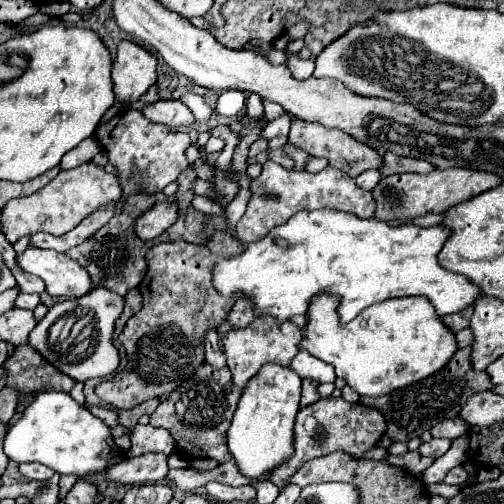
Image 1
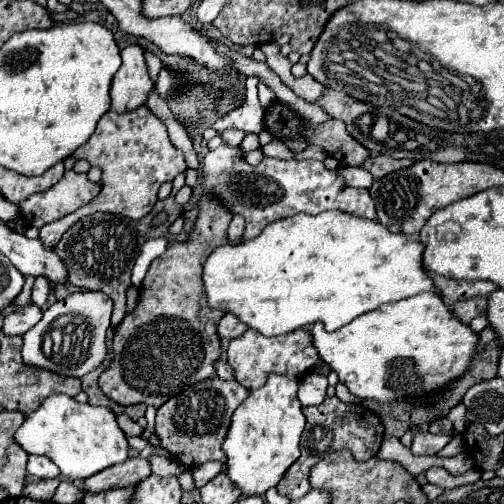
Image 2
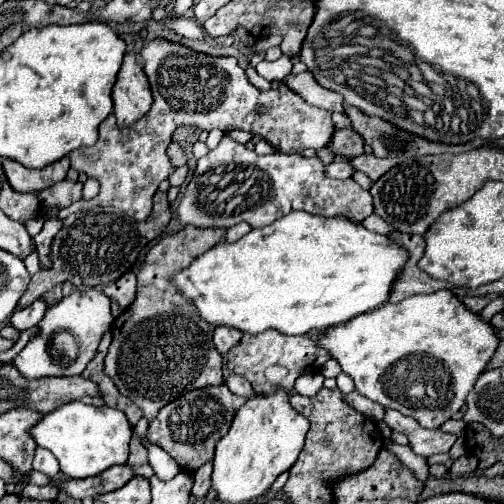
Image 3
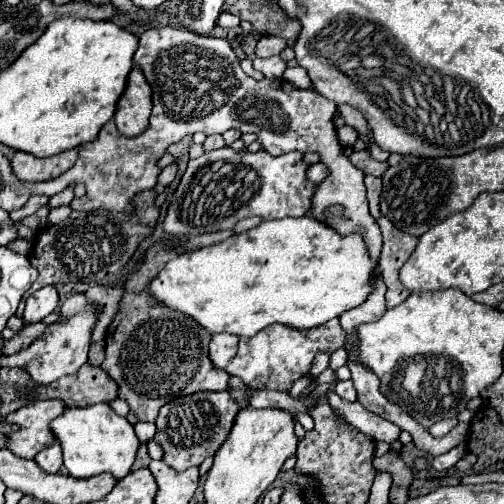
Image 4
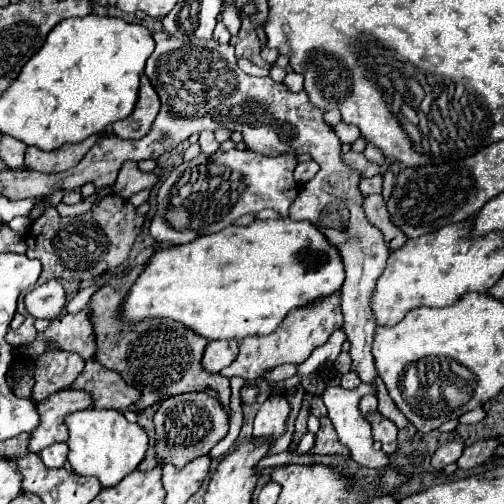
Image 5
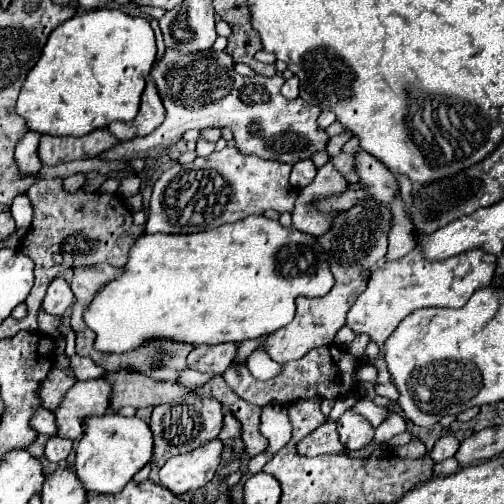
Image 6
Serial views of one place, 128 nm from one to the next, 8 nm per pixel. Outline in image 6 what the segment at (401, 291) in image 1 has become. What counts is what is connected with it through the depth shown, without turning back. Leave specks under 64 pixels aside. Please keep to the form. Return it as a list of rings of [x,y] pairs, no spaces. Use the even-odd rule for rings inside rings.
[[[248,216],[244,220],[238,220],[234,224],[224,224],[216,230],[206,230],[206,232],[198,232],[198,234],[180,234],[180,236],[172,236],[172,234],[142,234],[134,246],[130,248],[130,256],[128,256],[128,264],[126,264],[126,272],[110,282],[108,286],[104,286],[96,298],[92,300],[90,308],[84,314],[86,324],[96,332],[96,350],[100,352],[128,352],[134,350],[136,346],[144,344],[150,338],[170,338],[170,340],[180,340],[180,342],[188,342],[194,346],[200,344],[222,344],[222,342],[244,342],[244,340],[254,340],[260,336],[268,336],[280,328],[284,328],[292,318],[294,318],[294,310],[296,304],[294,300],[298,296],[324,296],[330,288],[334,286],[334,276],[328,268],[328,260],[324,250],[320,248],[320,244],[316,242],[314,236],[308,236],[292,226],[282,226],[276,220],[268,220],[264,216]]]

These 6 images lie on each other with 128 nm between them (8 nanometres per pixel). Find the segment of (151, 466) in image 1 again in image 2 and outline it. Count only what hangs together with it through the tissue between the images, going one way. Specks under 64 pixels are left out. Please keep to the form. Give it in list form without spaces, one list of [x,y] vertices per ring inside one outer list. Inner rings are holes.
[[[136,456],[136,458],[128,458],[122,464],[106,468],[104,472],[98,472],[96,476],[90,476],[88,480],[84,480],[84,488],[88,492],[104,492],[110,488],[136,486],[140,484],[140,480],[146,480],[150,474],[152,474],[150,462]]]

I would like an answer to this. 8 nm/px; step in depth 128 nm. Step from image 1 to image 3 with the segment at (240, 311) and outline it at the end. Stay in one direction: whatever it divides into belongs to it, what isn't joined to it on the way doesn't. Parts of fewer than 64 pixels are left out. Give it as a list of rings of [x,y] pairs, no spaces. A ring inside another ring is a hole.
[[[216,328],[214,330],[214,346],[224,356],[234,344],[238,344],[242,338],[242,332],[236,328]]]

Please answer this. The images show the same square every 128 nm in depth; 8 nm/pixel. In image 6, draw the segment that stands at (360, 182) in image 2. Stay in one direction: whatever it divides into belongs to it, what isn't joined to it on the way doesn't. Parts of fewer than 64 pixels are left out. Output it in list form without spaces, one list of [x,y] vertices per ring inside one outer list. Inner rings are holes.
[[[302,160],[302,162],[296,162],[292,166],[292,174],[290,174],[290,184],[294,188],[304,188],[308,186],[316,176],[316,166],[312,164],[312,160]]]

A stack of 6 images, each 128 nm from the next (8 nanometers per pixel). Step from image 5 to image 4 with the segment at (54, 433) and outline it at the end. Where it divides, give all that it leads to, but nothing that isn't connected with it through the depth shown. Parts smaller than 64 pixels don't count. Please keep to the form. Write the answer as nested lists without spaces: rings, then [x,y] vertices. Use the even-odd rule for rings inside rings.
[[[44,400],[28,404],[8,416],[8,424],[16,424],[16,432],[8,432],[6,448],[20,458],[34,458],[40,450],[50,444],[56,444],[56,438],[50,432],[50,422],[60,416],[66,406],[60,400]]]

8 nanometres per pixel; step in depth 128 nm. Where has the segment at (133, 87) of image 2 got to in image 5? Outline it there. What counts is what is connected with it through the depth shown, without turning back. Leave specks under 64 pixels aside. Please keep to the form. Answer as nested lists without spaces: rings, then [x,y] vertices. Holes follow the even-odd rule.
[[[142,74],[136,108],[132,110],[132,114],[128,118],[112,124],[114,134],[120,136],[120,138],[142,138],[142,136],[146,136],[152,128],[152,122],[158,114],[158,108],[160,108],[158,94],[154,92],[150,80]]]

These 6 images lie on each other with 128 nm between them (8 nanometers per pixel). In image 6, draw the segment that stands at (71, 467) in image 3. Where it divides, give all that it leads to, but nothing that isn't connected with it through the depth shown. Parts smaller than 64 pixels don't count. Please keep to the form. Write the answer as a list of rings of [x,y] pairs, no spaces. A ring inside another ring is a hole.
[[[116,412],[84,418],[86,430],[76,448],[76,474],[90,494],[118,494],[152,456],[152,432],[138,416],[126,418]]]

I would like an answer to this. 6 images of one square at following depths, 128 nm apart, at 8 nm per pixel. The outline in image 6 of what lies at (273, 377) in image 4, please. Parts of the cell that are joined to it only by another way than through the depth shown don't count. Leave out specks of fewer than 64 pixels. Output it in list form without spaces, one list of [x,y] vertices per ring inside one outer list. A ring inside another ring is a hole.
[[[376,200],[360,202],[354,208],[340,212],[330,232],[318,238],[324,252],[328,254],[330,270],[336,278],[336,284],[322,298],[298,298],[294,320],[288,326],[270,334],[262,342],[262,348],[268,352],[268,356],[274,362],[286,364],[290,360],[298,360],[312,348],[330,344],[334,340],[336,332],[346,324],[346,314],[352,308],[356,296],[360,296],[360,292],[364,292],[366,288],[364,276],[368,274],[368,270],[374,270],[376,262],[386,254],[388,230],[390,230],[388,220],[390,220],[390,212],[380,202]],[[187,368],[186,370],[180,372],[179,381],[181,384],[194,384],[202,386],[214,376],[215,374],[213,373],[200,373],[198,371]]]

